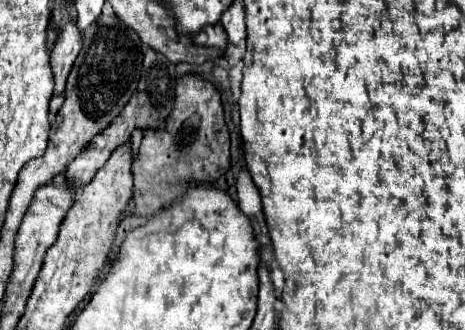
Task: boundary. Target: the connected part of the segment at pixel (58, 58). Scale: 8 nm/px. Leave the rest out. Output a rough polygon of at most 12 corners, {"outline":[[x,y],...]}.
{"outline":[[74,23],[64,27],[50,53],[54,93],[64,93],[66,77],[82,49]]}

